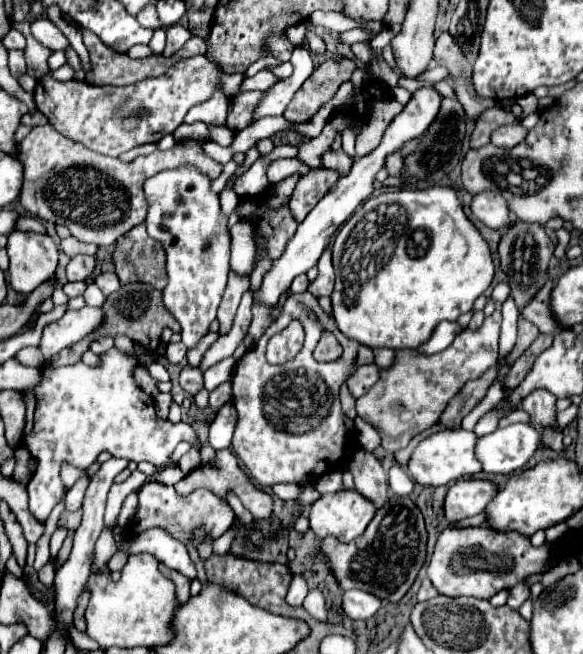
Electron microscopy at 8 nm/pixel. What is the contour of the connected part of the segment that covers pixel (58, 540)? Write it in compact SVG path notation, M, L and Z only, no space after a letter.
M58 528L50 539L50 555L57 556L63 542L67 536L68 530L65 528Z

